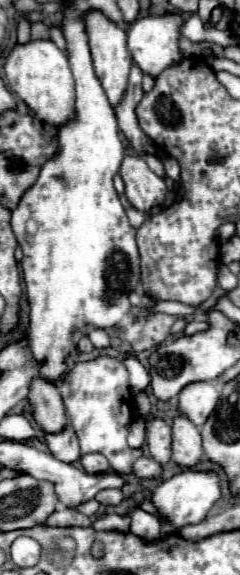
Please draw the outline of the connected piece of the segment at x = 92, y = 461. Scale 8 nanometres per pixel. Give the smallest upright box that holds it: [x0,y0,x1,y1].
[81,454,109,474]

